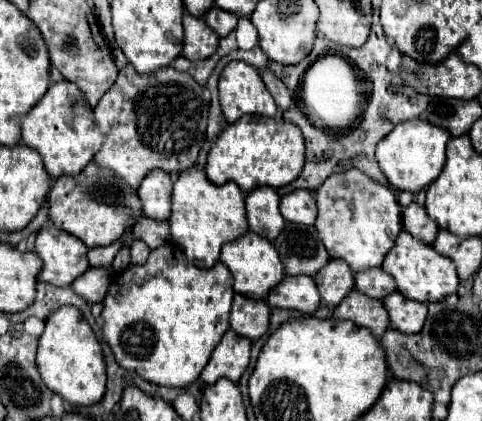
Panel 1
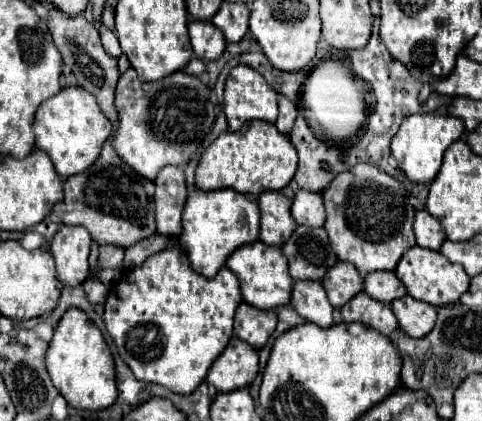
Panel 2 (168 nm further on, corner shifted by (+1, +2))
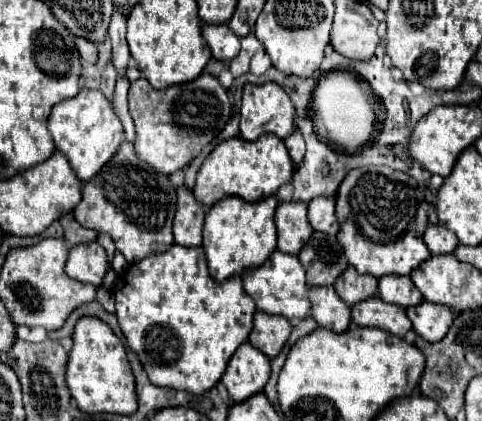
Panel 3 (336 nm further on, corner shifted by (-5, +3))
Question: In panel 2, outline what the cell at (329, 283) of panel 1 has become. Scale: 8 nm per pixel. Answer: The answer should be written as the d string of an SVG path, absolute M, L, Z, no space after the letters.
M338 262L336 266L332 266L332 270L328 270L322 284L326 288L330 304L334 308L340 308L340 306L344 306L344 302L348 302L350 298L354 298L356 294L362 292L364 280L352 264Z

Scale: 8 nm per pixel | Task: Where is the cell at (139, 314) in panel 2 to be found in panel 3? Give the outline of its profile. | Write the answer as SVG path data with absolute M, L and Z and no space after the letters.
M172 245L164 253L144 257L142 261L130 265L126 273L118 275L112 293L116 295L120 329L130 349L134 349L142 361L148 379L154 385L188 391L192 395L202 395L218 383L230 357L250 335L250 325L256 311L252 297L244 291L240 275L232 275L224 283L216 283L210 277L206 257L202 257L202 247Z

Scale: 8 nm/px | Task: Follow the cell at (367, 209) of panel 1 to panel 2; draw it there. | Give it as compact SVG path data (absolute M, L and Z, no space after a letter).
M360 162L352 168L352 172L338 174L332 180L332 184L322 192L322 198L324 198L324 204L326 204L324 230L330 236L332 250L336 252L338 260L354 264L356 270L362 276L366 276L370 272L376 272L376 270L390 270L390 272L396 270L402 254L416 244L414 230L412 230L416 208L410 204L408 188L402 182L398 182L396 178L388 176L384 170L370 164L370 162Z

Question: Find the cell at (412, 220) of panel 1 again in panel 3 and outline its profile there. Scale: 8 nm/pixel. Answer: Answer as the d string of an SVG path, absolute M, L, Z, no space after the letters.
M430 223L424 233L424 243L428 245L432 255L446 255L456 249L458 239L456 239L456 233L446 229L442 223L438 223L438 225Z

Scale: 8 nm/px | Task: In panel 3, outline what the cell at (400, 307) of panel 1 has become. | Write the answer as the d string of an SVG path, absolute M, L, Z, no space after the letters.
M428 301L408 307L406 315L412 321L414 331L430 343L440 341L452 323L452 313L446 305L436 305L436 303L428 303Z

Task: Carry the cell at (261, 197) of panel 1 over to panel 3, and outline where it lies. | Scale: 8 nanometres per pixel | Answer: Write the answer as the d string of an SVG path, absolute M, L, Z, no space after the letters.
M280 201L276 207L276 229L278 229L278 249L290 255L298 255L298 249L310 239L314 231L306 217L308 205L296 201Z

